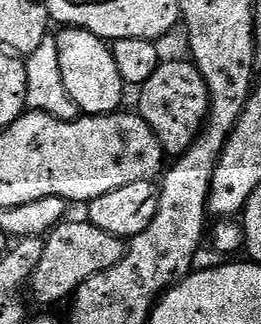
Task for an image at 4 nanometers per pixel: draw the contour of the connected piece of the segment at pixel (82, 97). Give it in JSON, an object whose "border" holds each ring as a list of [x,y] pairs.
{"border":[[[64,27],[60,32],[63,33],[58,33],[55,41],[57,58],[61,58],[61,78],[65,78],[65,90],[69,90],[69,98],[73,98],[80,113],[85,116],[108,116],[110,112],[120,111],[122,104],[119,103],[123,100],[125,85],[121,74],[117,74],[117,62],[113,62],[111,44],[89,30]]]}

